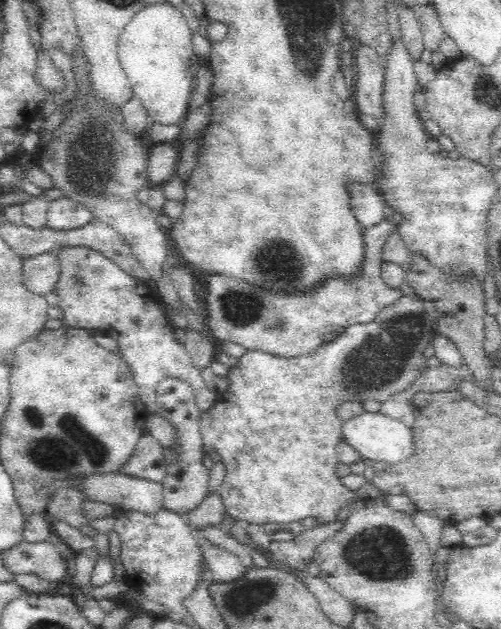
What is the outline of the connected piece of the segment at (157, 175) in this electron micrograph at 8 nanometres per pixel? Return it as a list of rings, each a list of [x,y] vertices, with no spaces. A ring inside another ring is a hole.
[[[154,144],[148,148],[148,182],[150,186],[164,184],[176,176],[180,160],[180,148],[176,144]]]

